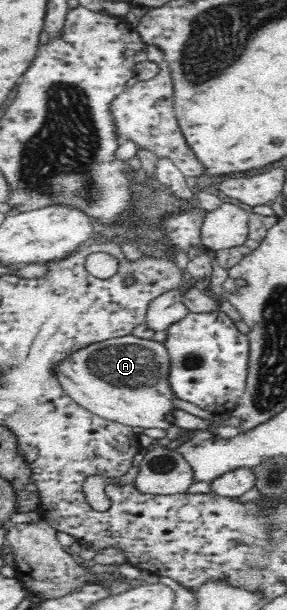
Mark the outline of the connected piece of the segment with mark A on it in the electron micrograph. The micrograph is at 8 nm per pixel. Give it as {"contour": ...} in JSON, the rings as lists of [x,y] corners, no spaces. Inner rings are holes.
{"contour":[[[130,334],[121,338],[109,339],[89,345],[87,348],[84,348],[83,351],[76,352],[74,356],[70,357],[70,359],[64,360],[63,363],[55,369],[55,373],[58,373],[59,382],[63,385],[63,390],[70,397],[72,397],[76,403],[79,403],[84,409],[87,409],[89,412],[103,417],[104,419],[116,421],[122,425],[127,425],[131,428],[144,427],[144,429],[152,429],[152,427],[158,427],[158,429],[165,429],[168,431],[168,429],[172,429],[172,427],[174,427],[174,422],[170,423],[170,421],[166,421],[166,415],[172,415],[172,413],[176,411],[176,407],[174,407],[174,399],[177,397],[175,390],[171,388],[171,373],[169,372],[169,369],[171,367],[172,360],[167,350],[166,340],[152,341],[138,338]]]}

